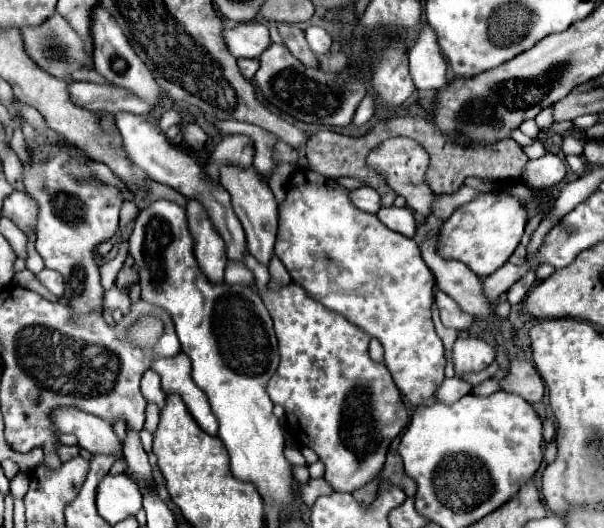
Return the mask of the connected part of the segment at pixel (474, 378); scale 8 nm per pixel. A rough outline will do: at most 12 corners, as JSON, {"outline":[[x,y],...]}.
{"outline":[[491,363],[479,373],[465,373],[463,379],[471,385],[493,377],[499,369],[499,363]]}

